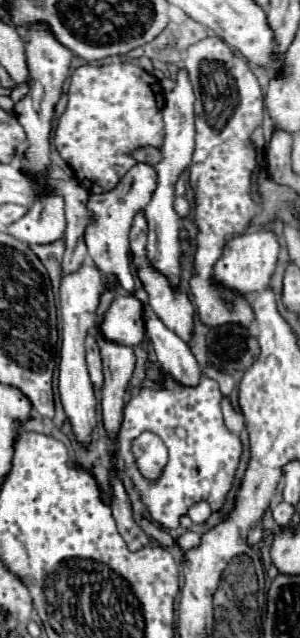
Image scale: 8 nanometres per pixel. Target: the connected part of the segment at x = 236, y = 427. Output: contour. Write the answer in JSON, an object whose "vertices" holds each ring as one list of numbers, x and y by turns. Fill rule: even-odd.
{"vertices":[[222,397,222,413,224,413,224,421,226,421,226,427,232,431,232,433,240,433,242,427,244,427,244,417,240,411,236,411,230,403,228,397]]}

